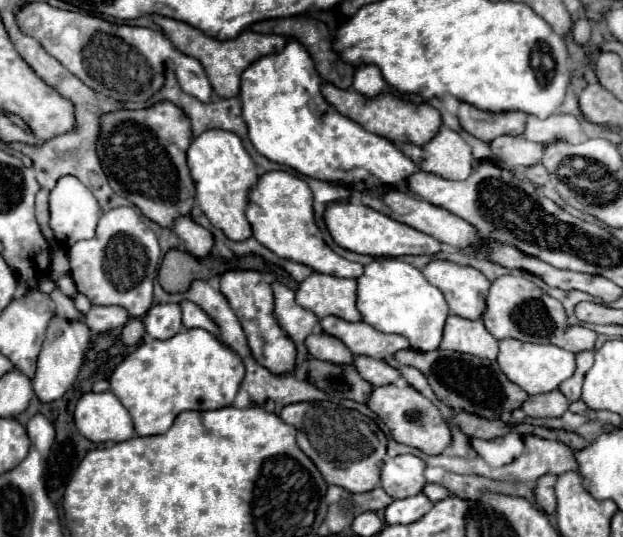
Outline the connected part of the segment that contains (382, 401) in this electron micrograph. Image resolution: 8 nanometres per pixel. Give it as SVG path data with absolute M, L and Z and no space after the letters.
M390 384L390 386L374 388L366 404L390 428L392 438L396 442L400 442L400 444L414 446L414 448L418 448L418 450L422 450L426 454L442 454L442 450L452 440L448 424L440 416L438 408L408 384Z

